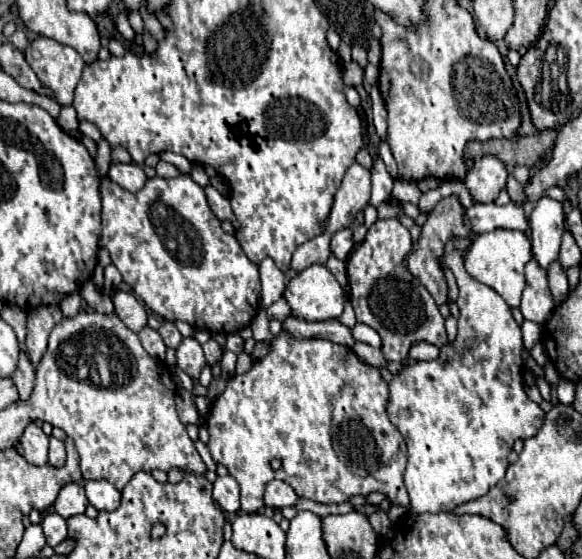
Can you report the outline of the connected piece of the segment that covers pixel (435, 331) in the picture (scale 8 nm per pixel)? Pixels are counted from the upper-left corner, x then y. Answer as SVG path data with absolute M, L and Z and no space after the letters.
M377 220L347 260L349 300L355 308L357 322L377 330L383 340L381 350L389 362L409 360L409 348L417 342L429 342L439 348L445 344L445 320L439 306L405 264L411 246L411 234L399 220Z

